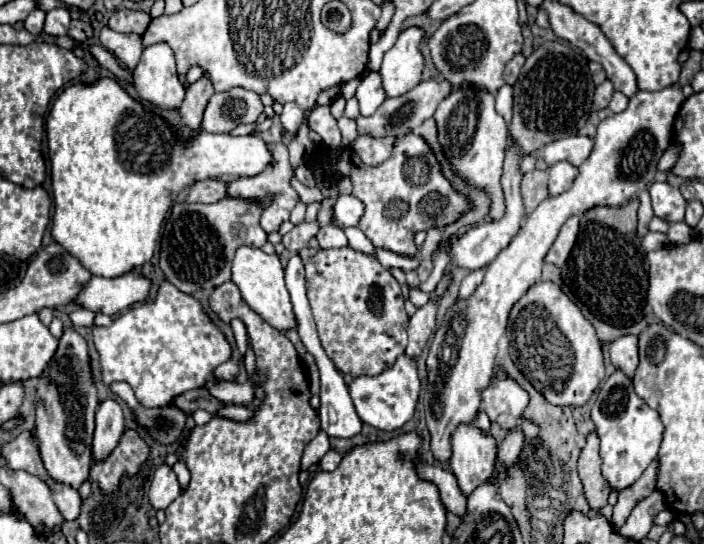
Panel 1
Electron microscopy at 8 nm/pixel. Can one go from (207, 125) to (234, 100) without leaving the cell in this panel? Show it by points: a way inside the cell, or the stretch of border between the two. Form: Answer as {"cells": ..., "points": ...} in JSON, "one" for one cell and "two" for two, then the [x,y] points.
{"cells":"one","points":[[225,118]]}

